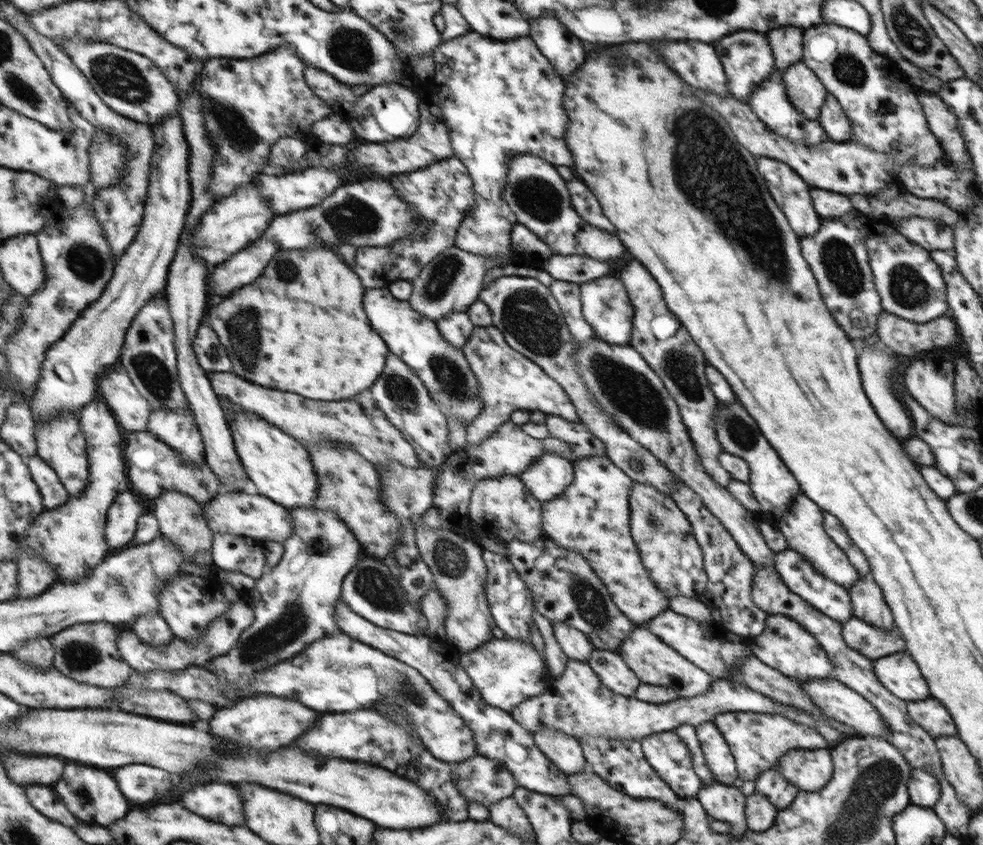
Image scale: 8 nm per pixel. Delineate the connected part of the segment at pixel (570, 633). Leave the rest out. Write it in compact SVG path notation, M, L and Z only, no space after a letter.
M561 622L552 624L552 628L556 642L560 644L568 659L585 662L591 658L596 644L585 632Z

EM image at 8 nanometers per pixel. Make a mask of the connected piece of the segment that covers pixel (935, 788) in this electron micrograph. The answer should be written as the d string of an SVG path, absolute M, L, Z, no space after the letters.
M914 768L908 784L911 805L933 808L941 797L941 784L932 771Z

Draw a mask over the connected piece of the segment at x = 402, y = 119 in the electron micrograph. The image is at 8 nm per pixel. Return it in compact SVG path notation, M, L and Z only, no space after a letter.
M382 83L374 85L364 94L359 96L360 104L356 104L356 116L352 114L350 123L357 132L360 140L368 140L368 142L386 142L386 140L396 140L398 138L408 138L417 131L418 103L416 102L416 94L410 92L407 87L401 83Z

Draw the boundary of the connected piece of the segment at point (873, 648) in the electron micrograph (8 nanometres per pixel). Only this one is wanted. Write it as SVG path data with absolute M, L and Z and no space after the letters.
M855 616L841 625L845 643L873 662L883 656L906 652L906 640L903 639L898 627L885 630Z

